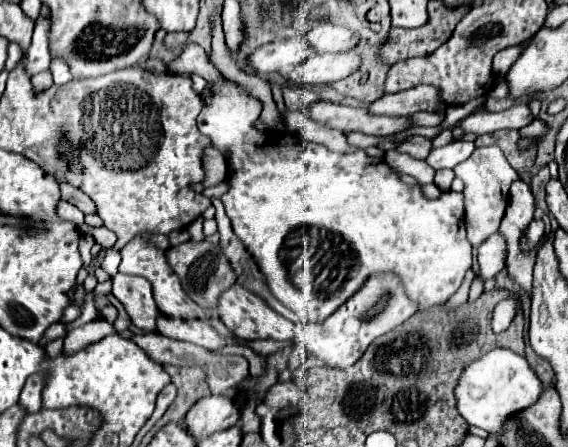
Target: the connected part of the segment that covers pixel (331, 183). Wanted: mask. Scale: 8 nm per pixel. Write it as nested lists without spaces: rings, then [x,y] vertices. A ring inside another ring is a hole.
[[[220,82],[212,88],[212,96],[206,102],[206,106],[200,112],[198,118],[198,130],[202,134],[206,134],[212,142],[212,146],[216,150],[222,152],[222,156],[226,158],[228,164],[228,192],[222,196],[226,214],[232,222],[232,230],[234,234],[244,242],[244,246],[248,248],[248,252],[254,256],[254,260],[258,262],[260,272],[264,274],[264,282],[268,286],[268,290],[274,294],[274,298],[278,298],[288,310],[292,312],[304,312],[308,308],[308,322],[322,322],[326,320],[330,314],[334,314],[334,310],[338,310],[346,300],[350,300],[366,282],[372,274],[380,274],[390,270],[392,274],[396,274],[404,286],[406,296],[418,304],[418,312],[428,310],[432,306],[444,304],[448,300],[448,294],[454,294],[462,282],[466,272],[472,268],[472,254],[470,254],[470,242],[466,238],[466,228],[464,228],[464,202],[462,202],[462,192],[444,192],[440,198],[436,200],[428,200],[422,198],[422,192],[418,190],[418,186],[406,186],[404,182],[398,180],[398,176],[384,164],[384,162],[376,162],[372,160],[364,150],[354,150],[348,154],[338,154],[328,150],[324,144],[318,142],[308,142],[296,134],[286,134],[280,130],[274,132],[264,132],[256,128],[256,120],[262,112],[262,104],[258,104],[258,100],[254,96],[250,96],[244,86],[238,86],[236,82]]]

